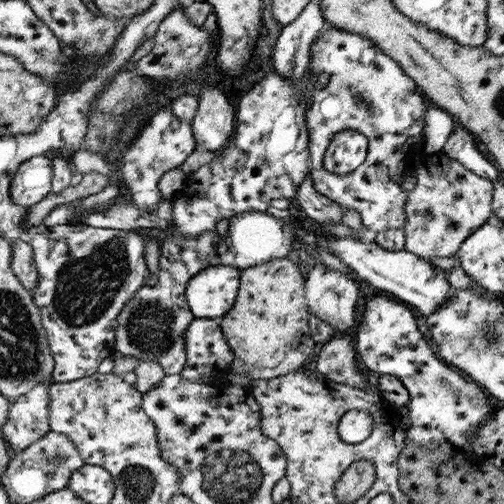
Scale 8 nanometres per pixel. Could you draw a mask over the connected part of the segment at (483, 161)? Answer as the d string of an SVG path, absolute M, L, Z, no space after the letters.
M456 123L453 134L448 137L443 148L443 153L449 155L451 159L461 162L469 168L473 174L480 175L481 178L495 181L498 176L496 166L476 148L474 133L469 131L464 125Z

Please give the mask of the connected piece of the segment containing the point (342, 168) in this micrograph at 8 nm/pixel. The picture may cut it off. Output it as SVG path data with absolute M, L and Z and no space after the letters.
M342 131L332 137L325 153L325 169L340 175L358 170L365 161L369 140L358 131Z

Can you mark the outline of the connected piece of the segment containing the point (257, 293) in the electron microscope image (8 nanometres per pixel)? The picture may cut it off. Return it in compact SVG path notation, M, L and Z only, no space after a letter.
M286 257L274 259L261 265L245 268L241 271L240 292L233 308L219 319L221 330L225 333L233 351L230 368L238 374L245 374L251 380L270 380L296 371L304 364L308 354L314 348L314 339L309 326L312 314L308 314L308 298L304 298L304 276L300 268L286 260Z

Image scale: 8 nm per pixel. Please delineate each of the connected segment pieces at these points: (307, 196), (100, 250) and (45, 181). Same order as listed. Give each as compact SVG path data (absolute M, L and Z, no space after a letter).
M306 178L306 182L301 186L297 201L308 217L327 228L330 224L338 224L343 220L343 210L341 206L331 198L320 194L314 190L312 178Z
M82 222L53 227L40 223L38 226L22 228L19 239L33 248L33 259L38 273L37 285L32 290L33 298L41 309L49 349L56 359L56 368L51 374L54 383L72 382L92 376L97 372L100 362L112 356L115 350L114 331L117 330L117 319L147 279L147 264L144 261L145 235L150 235L151 232L148 228L96 228Z
M44 155L20 163L10 184L10 196L20 206L37 205L52 192L53 161Z

